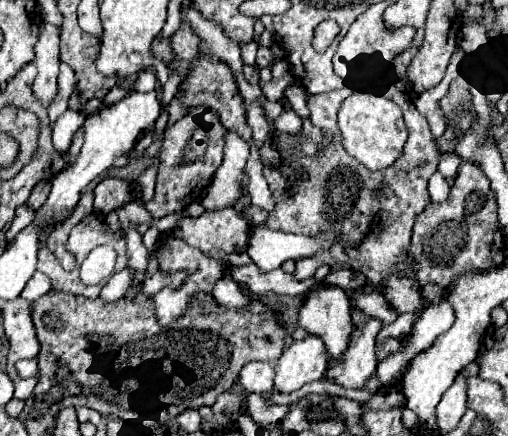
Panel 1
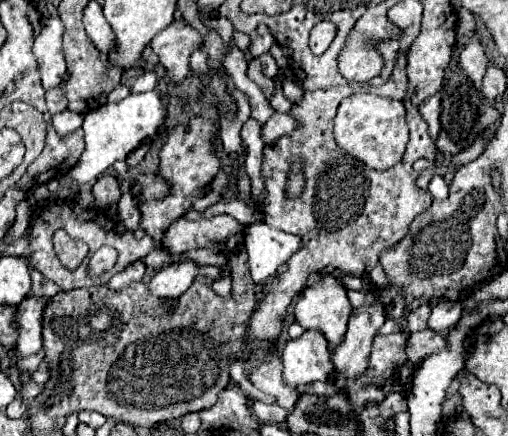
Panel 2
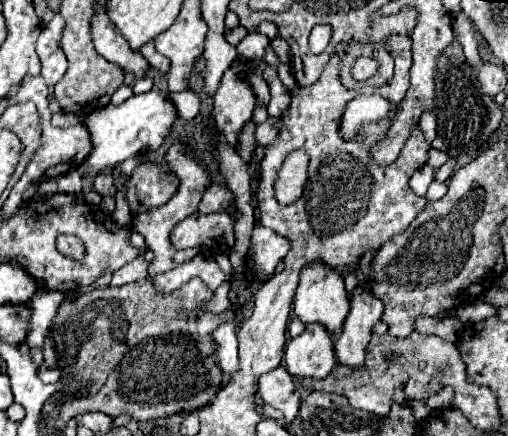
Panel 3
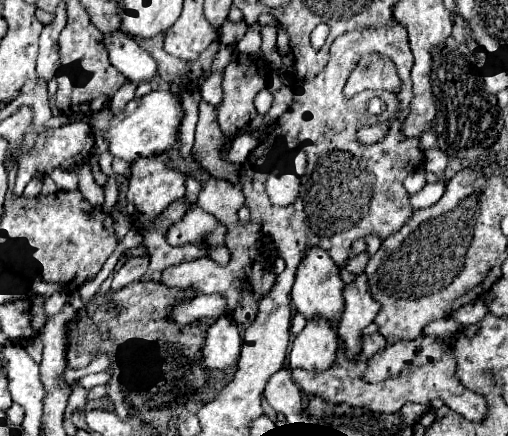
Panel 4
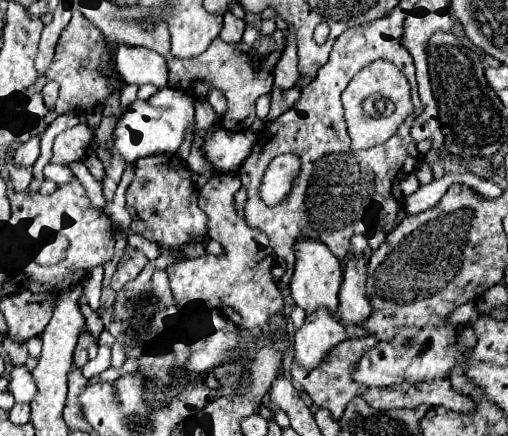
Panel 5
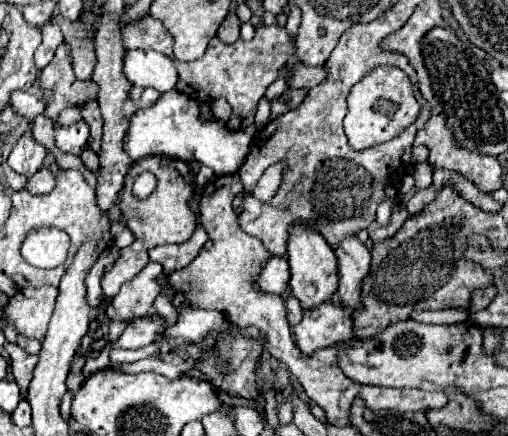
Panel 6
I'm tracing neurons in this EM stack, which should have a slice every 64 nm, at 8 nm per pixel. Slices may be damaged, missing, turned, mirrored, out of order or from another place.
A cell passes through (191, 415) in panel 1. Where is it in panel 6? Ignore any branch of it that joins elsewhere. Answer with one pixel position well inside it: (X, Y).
(194, 434)

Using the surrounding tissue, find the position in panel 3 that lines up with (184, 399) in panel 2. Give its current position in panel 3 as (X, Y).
(184, 399)

